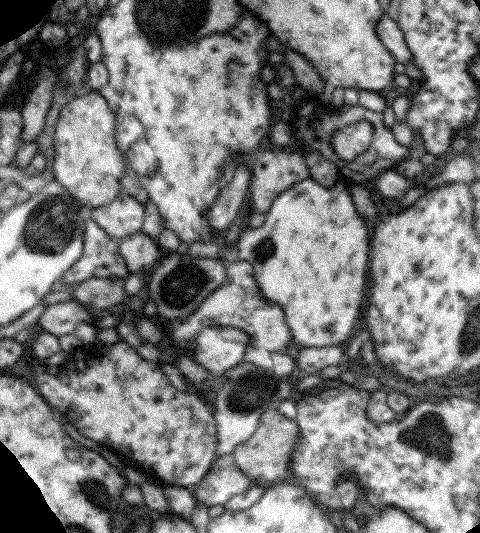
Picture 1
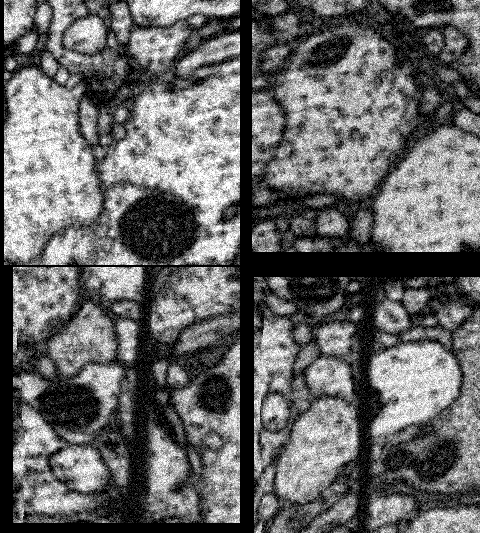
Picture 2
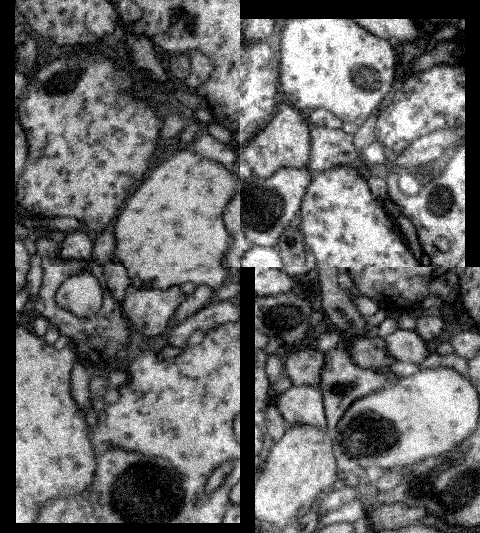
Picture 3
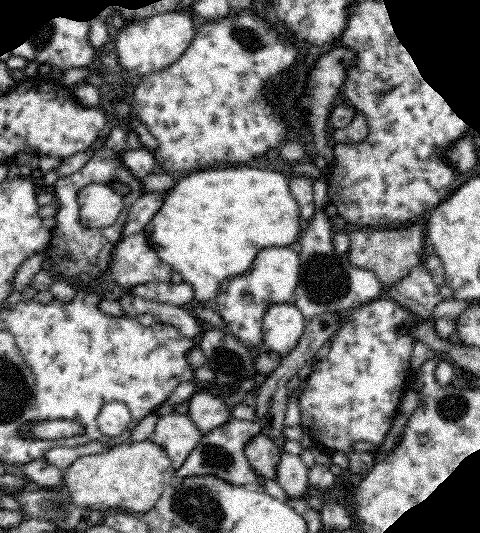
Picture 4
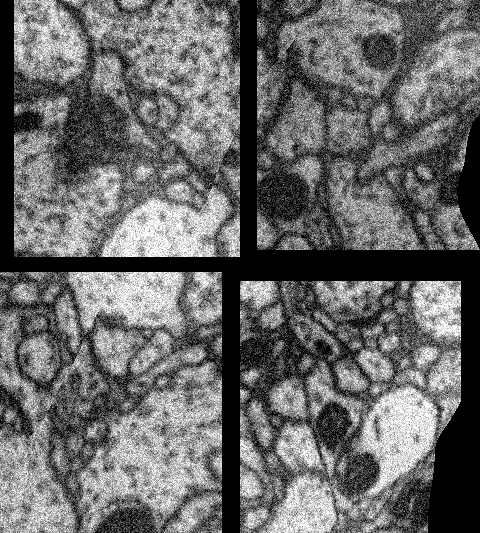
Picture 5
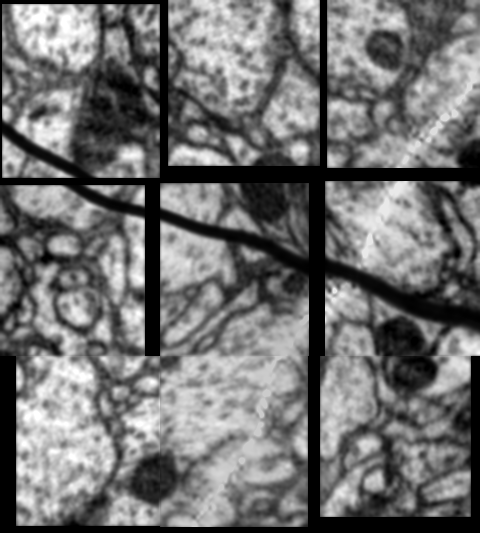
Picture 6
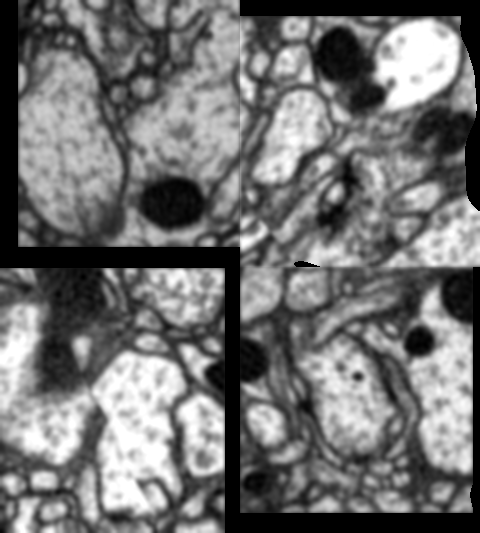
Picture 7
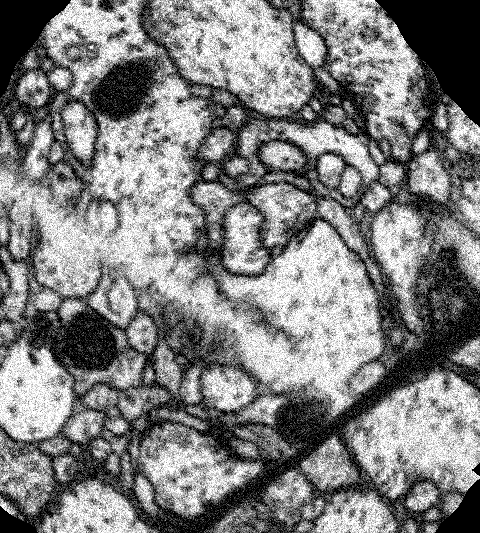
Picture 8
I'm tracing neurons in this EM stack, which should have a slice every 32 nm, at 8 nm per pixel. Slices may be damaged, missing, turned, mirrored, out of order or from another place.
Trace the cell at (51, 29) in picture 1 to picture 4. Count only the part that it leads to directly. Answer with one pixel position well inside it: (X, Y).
(6, 521)

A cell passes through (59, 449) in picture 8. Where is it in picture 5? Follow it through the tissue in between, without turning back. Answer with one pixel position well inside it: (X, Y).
(412, 375)

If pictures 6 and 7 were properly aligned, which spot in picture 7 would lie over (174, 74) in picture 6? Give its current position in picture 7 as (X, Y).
(134, 285)

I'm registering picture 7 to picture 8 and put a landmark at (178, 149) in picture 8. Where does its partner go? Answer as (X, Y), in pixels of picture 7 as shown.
(169, 114)

